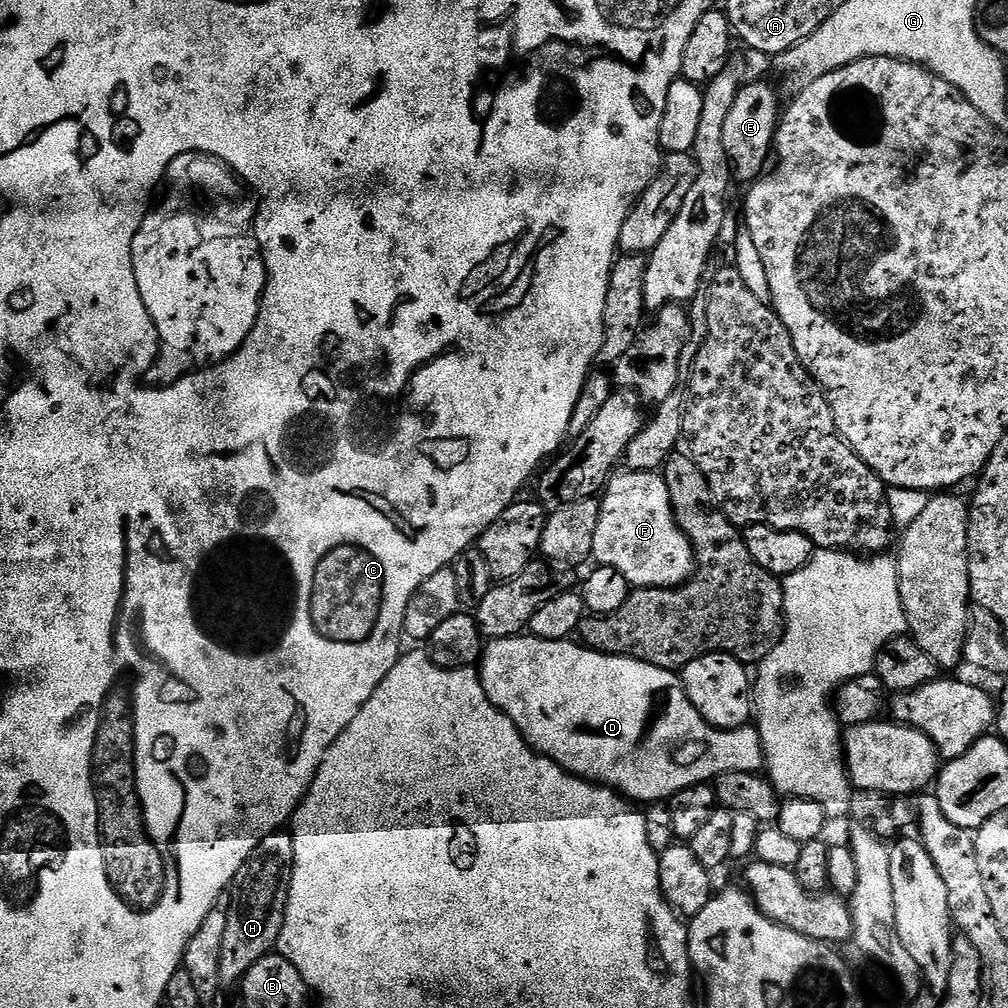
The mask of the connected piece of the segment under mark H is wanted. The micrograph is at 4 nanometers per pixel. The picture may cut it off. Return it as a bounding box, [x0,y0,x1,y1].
[221,830,294,985]

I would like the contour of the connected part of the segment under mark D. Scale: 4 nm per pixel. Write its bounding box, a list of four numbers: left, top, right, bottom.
[478,634,765,806]

